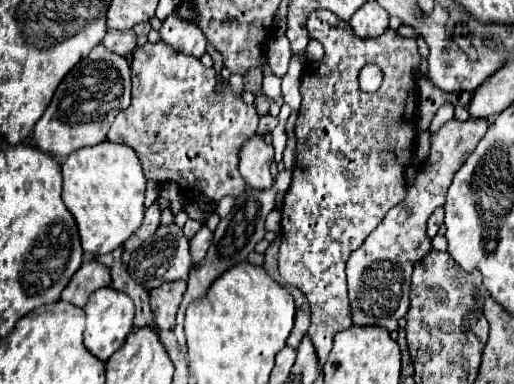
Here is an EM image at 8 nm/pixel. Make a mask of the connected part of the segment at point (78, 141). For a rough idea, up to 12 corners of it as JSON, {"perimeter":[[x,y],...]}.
{"perimeter":[[96,45],[32,133],[64,159],[130,105],[126,57]]}

